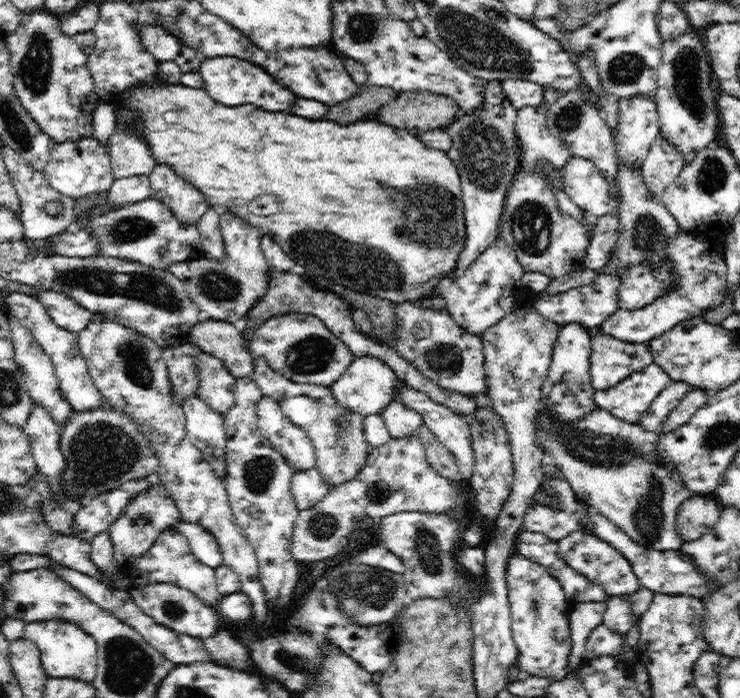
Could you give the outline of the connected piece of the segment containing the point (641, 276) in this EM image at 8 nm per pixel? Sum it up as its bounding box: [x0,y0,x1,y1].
[619,263,671,310]

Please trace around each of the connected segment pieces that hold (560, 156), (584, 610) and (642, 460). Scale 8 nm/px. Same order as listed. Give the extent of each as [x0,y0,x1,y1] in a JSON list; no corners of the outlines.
[[514,87,572,179],[567,600,606,670],[535,406,694,551]]

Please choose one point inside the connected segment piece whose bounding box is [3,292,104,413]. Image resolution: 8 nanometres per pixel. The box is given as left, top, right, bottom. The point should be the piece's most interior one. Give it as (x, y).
(61, 346)

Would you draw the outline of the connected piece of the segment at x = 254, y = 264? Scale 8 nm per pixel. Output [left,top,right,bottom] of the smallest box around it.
[166,211,273,323]

